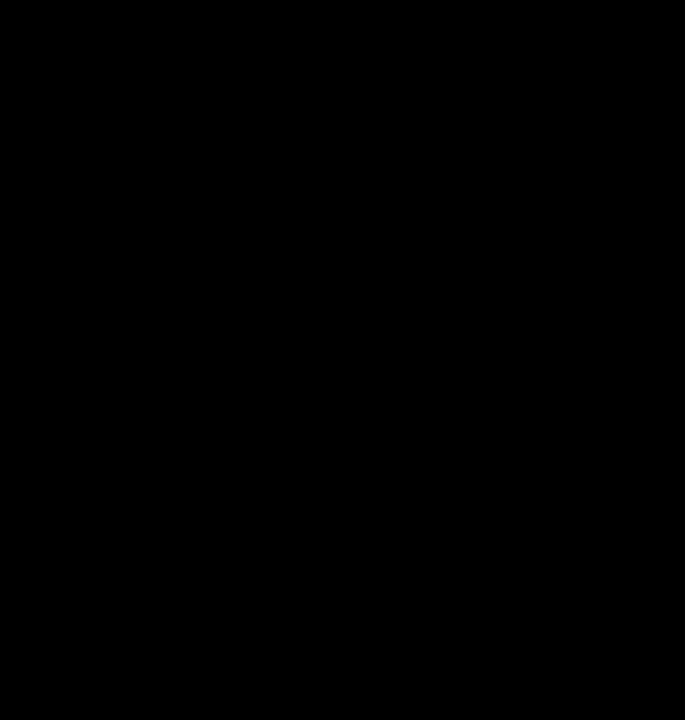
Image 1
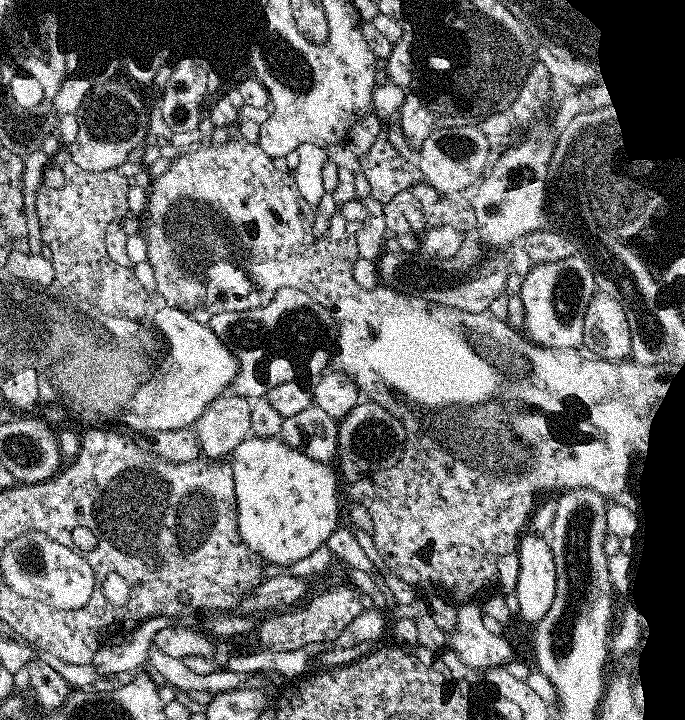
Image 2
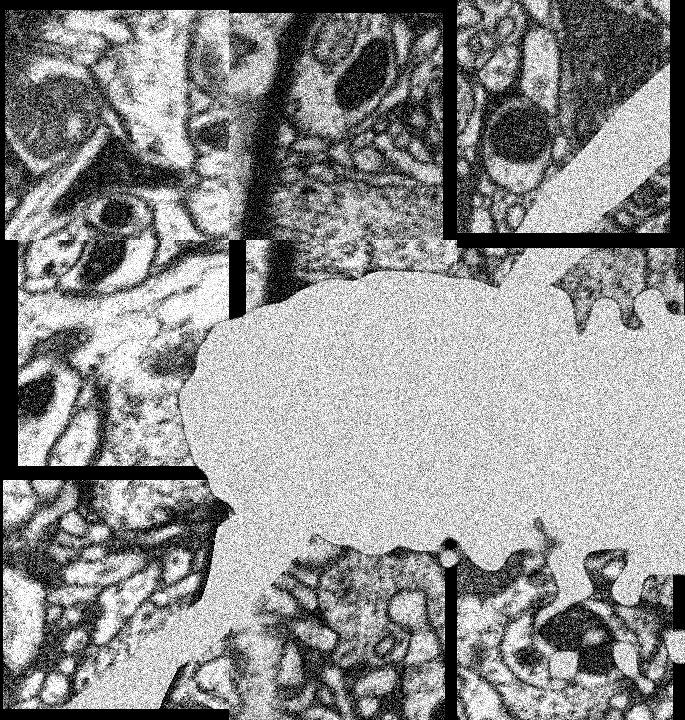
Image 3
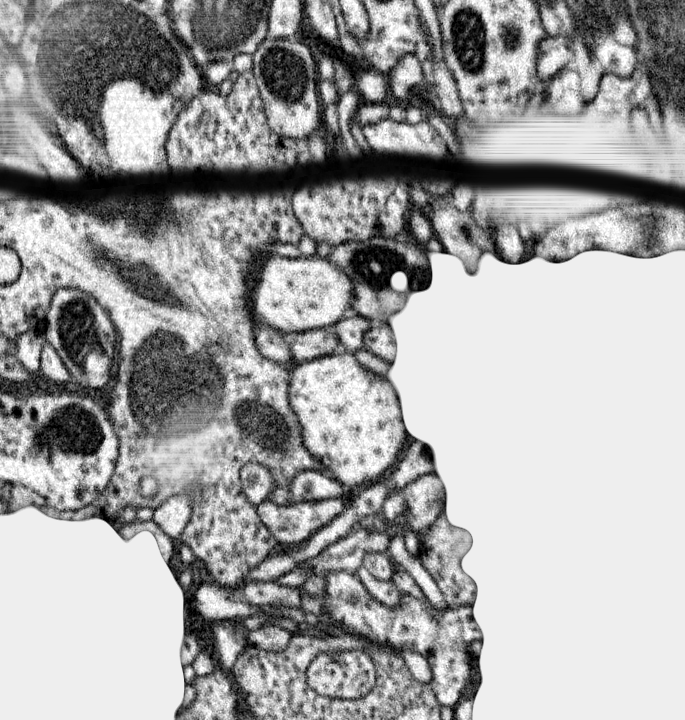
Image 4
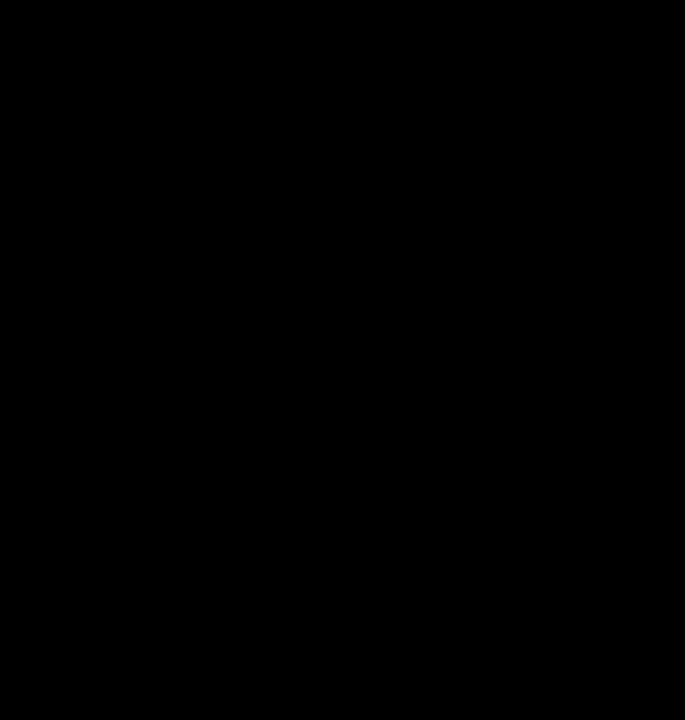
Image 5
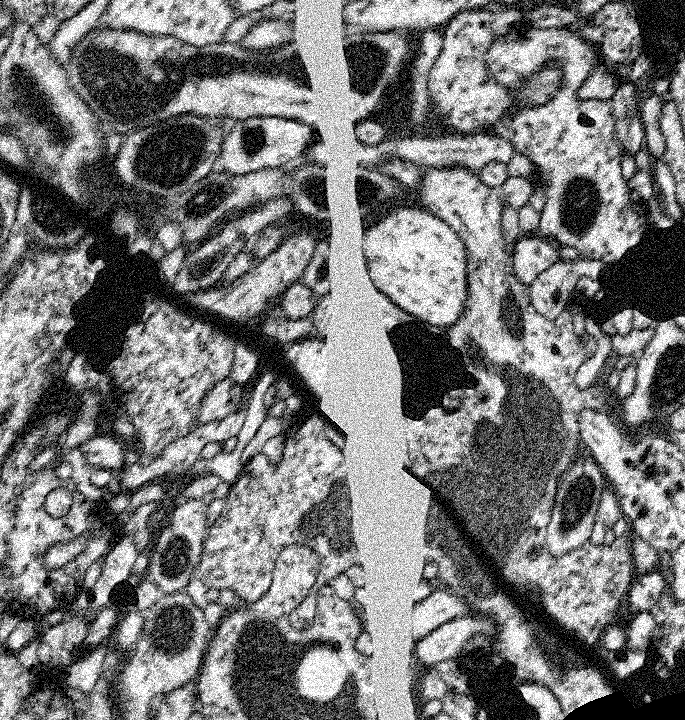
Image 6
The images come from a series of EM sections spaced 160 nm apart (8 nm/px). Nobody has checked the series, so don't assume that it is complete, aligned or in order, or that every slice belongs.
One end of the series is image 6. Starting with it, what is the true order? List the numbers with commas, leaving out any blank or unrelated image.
6, 4, 3, 2

